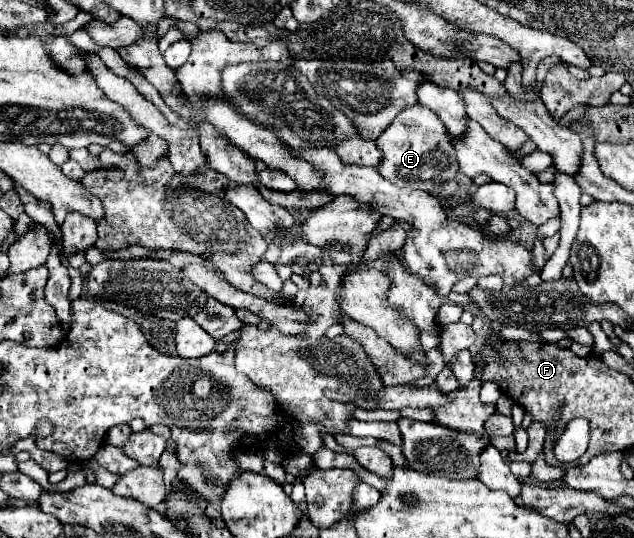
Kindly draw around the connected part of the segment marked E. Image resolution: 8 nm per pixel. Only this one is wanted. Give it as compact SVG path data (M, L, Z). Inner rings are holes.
M422 105L406 107L380 135L376 145L382 151L382 161L376 167L378 173L400 187L426 189L426 183L432 185L448 181L458 173L458 163L454 163L454 147L448 139L446 127L434 115L434 111Z

